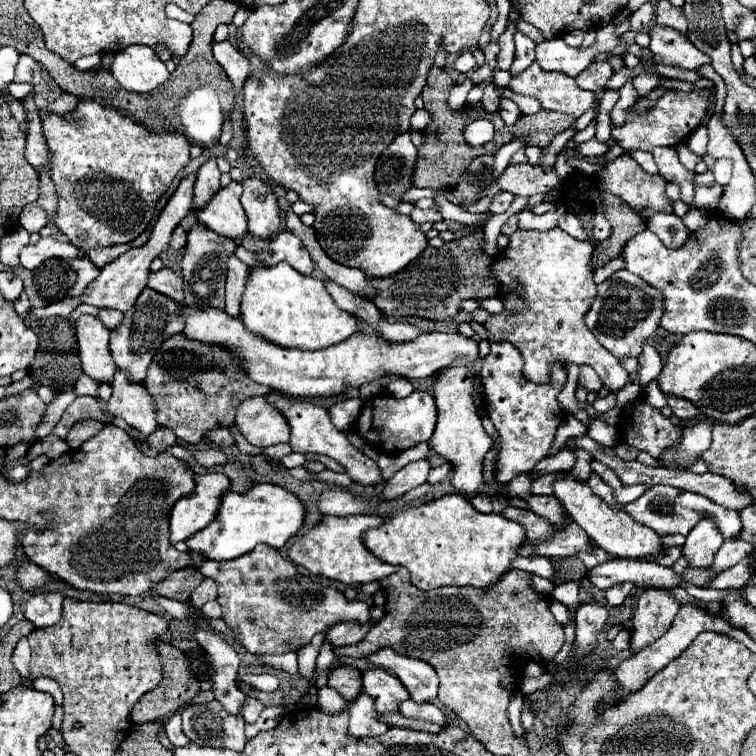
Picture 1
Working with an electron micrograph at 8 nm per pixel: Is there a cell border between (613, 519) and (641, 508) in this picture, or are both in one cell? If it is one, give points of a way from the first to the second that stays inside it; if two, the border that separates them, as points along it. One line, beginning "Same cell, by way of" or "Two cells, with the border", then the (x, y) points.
Two cells, with the border (599, 496), (612, 509), (623, 510), (623, 512), (632, 516), (633, 520), (636, 520), (643, 526), (652, 528), (656, 532)

